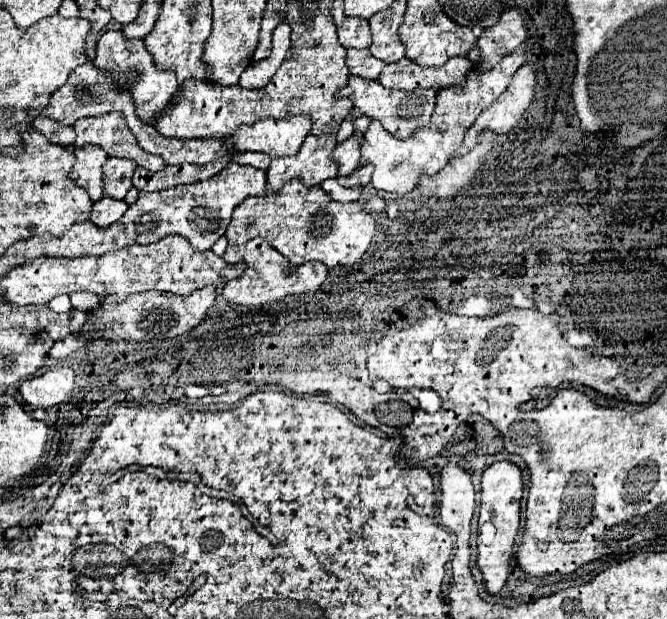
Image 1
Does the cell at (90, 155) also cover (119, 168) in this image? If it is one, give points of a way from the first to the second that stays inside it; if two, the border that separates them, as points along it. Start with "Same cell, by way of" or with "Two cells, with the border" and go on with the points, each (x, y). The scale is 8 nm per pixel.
Two cells, with the border (103, 196), (104, 182), (102, 169), (104, 163), (109, 159), (109, 157)

